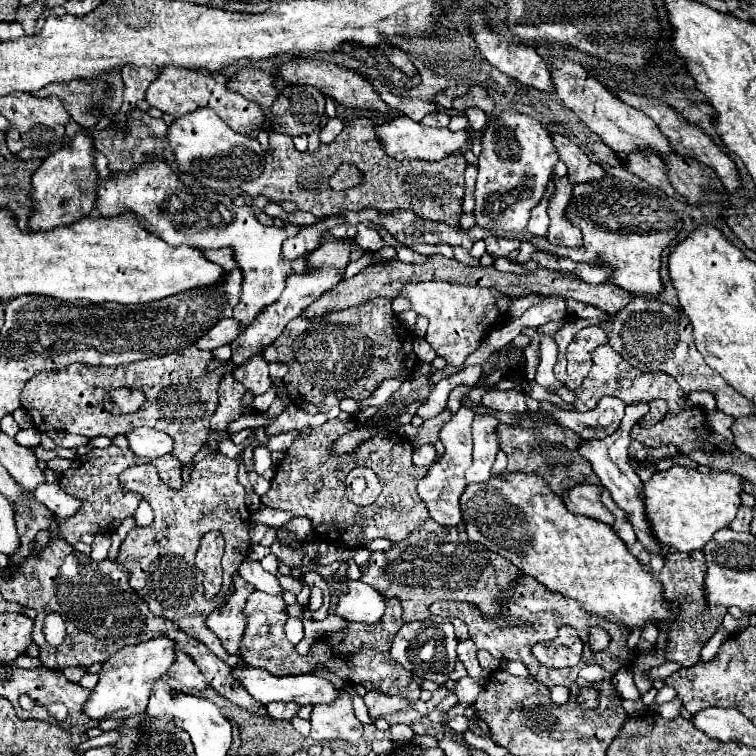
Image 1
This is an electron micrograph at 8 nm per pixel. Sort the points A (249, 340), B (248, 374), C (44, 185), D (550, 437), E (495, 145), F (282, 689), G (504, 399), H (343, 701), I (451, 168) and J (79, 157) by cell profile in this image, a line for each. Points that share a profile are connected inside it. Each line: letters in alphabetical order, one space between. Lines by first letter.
A
B
C J
D
E
F
G
H
I

